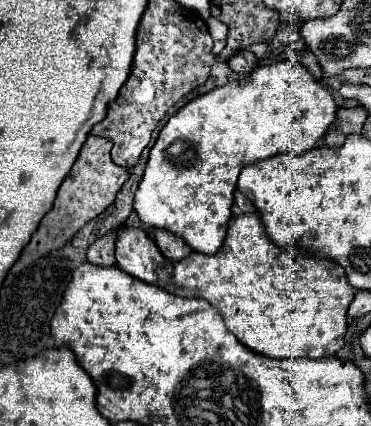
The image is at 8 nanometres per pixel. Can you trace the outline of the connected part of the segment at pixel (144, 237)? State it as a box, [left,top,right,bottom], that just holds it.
[117,214,353,358]

